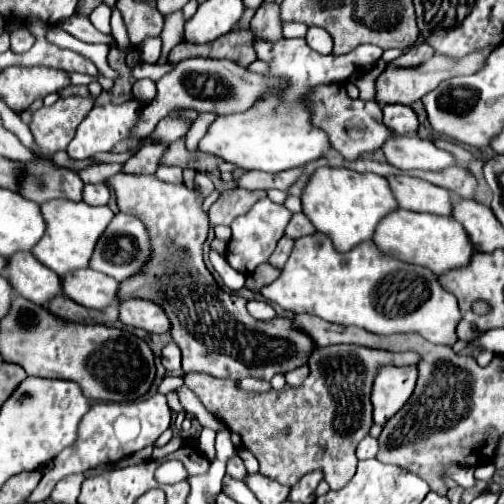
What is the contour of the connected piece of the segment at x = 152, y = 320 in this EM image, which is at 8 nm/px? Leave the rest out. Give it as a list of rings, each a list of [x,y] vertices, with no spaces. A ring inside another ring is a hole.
[[[127,299],[119,305],[119,321],[129,327],[139,327],[149,333],[169,331],[169,321],[163,309],[145,299]]]

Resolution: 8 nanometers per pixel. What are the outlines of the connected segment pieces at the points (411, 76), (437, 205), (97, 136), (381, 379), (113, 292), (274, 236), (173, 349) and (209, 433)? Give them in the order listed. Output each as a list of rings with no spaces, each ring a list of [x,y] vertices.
[[[477,49],[477,53],[471,53],[469,57],[461,57],[461,61],[453,61],[451,57],[435,55],[429,61],[425,61],[425,63],[421,63],[417,67],[409,67],[409,69],[399,69],[393,63],[389,63],[387,69],[375,81],[375,101],[379,105],[383,105],[383,103],[403,103],[403,105],[411,105],[413,101],[419,101],[425,93],[429,93],[431,89],[435,89],[441,81],[445,81],[449,77],[477,73],[477,69],[481,69],[481,65],[485,65],[485,61],[489,59],[489,53],[491,51],[493,49]]]
[[[389,175],[387,181],[401,209],[419,211],[419,213],[425,211],[435,215],[451,215],[453,201],[447,189],[407,175]]]
[[[131,99],[121,105],[93,107],[91,113],[81,121],[71,141],[69,157],[87,159],[95,153],[109,151],[115,143],[129,135],[129,129],[137,123],[139,111],[145,103]]]
[[[381,367],[375,383],[373,383],[373,409],[375,409],[375,423],[385,425],[389,417],[393,417],[409,399],[415,389],[417,381],[417,367]]]
[[[89,267],[77,269],[77,273],[69,273],[69,277],[61,279],[61,285],[65,285],[65,295],[83,307],[105,309],[109,305],[119,305],[119,283],[113,277]]]
[[[269,197],[259,199],[245,215],[239,215],[231,223],[233,237],[227,243],[227,251],[225,251],[225,259],[229,261],[229,265],[243,275],[251,275],[261,263],[265,263],[269,259],[277,241],[283,237],[283,231],[285,231],[289,219],[291,219],[289,209],[285,209],[283,205],[273,203]]]
[[[167,343],[163,347],[161,363],[169,373],[173,373],[173,375],[181,373],[181,351],[179,351],[179,347],[175,343]]]
[[[203,427],[197,447],[209,461],[215,461],[215,457],[217,457],[217,453],[215,453],[215,431],[209,427]]]

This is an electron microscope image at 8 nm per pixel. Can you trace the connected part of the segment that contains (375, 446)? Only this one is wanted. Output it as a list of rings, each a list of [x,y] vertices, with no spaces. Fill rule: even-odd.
[[[369,435],[357,445],[357,457],[359,459],[371,459],[377,455],[377,451],[379,451],[379,443],[377,443],[377,439],[373,439]]]

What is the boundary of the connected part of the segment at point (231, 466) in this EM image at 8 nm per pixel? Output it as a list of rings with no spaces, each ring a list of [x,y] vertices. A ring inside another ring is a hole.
[[[233,455],[233,457],[227,461],[227,473],[229,473],[231,477],[235,477],[235,479],[243,479],[243,477],[245,477],[247,469],[245,469],[245,465],[243,465],[241,457]]]

